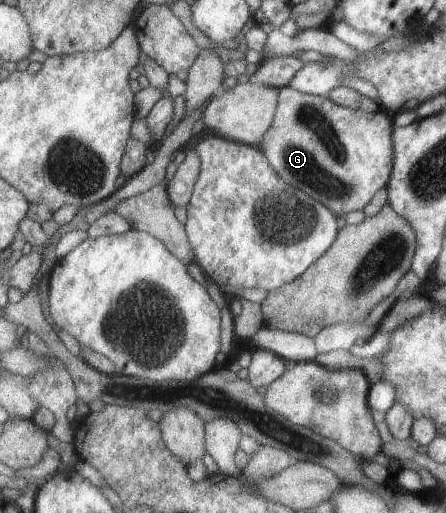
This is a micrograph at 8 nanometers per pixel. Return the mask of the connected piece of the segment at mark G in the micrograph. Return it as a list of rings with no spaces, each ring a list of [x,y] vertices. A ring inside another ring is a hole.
[[[283,86],[279,91],[274,120],[269,131],[261,137],[258,148],[285,183],[315,198],[333,215],[345,216],[351,211],[363,210],[375,193],[388,185],[394,160],[393,126],[392,115],[383,108],[367,113],[341,106],[328,96],[305,94],[291,86]]]

